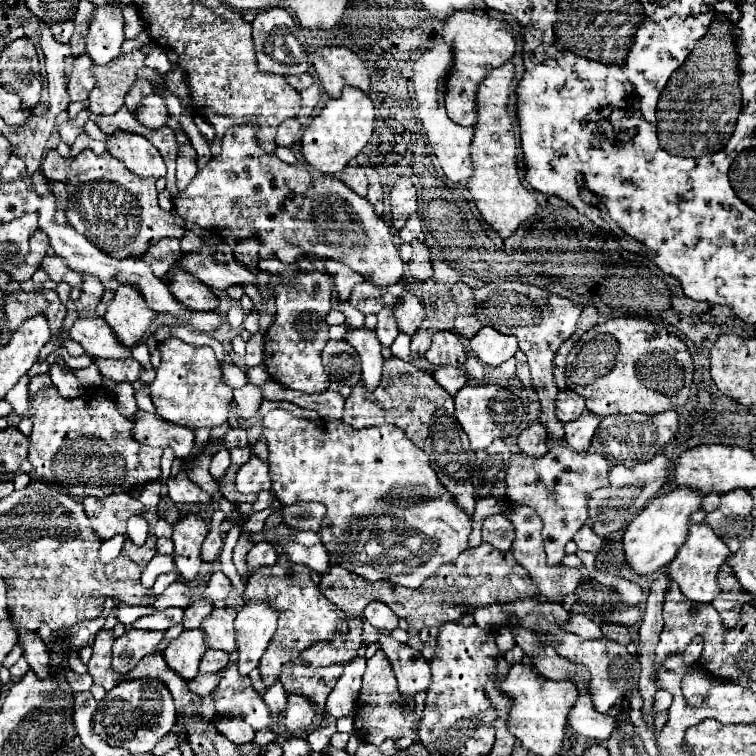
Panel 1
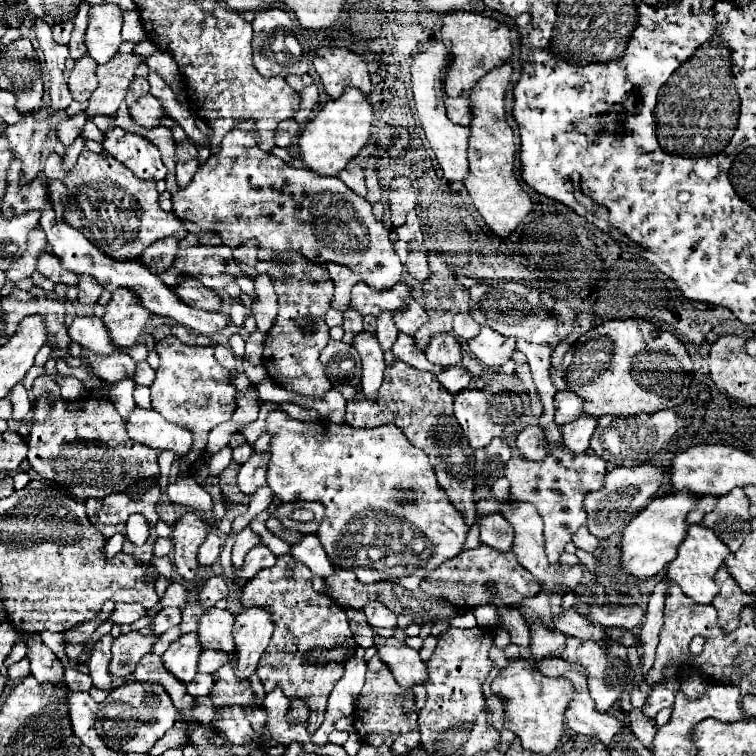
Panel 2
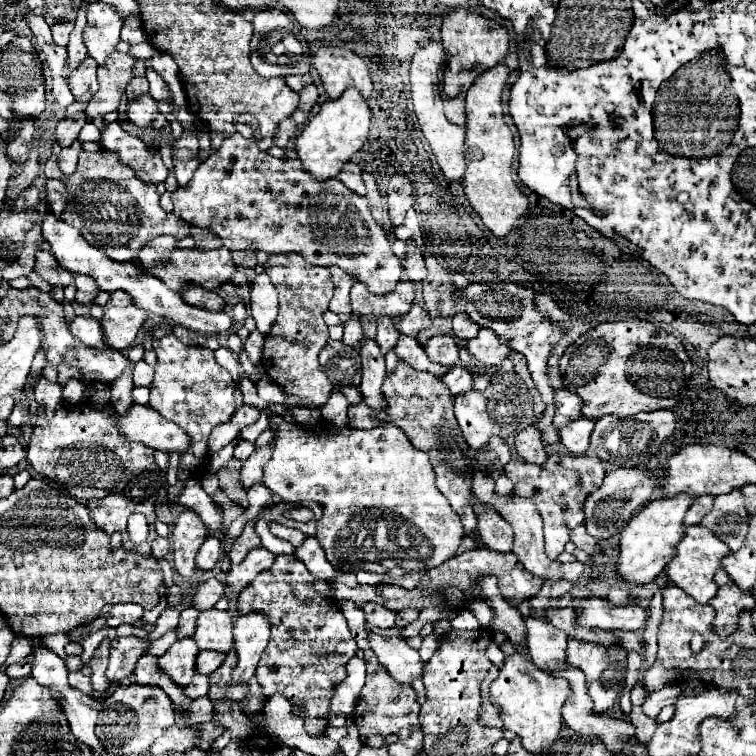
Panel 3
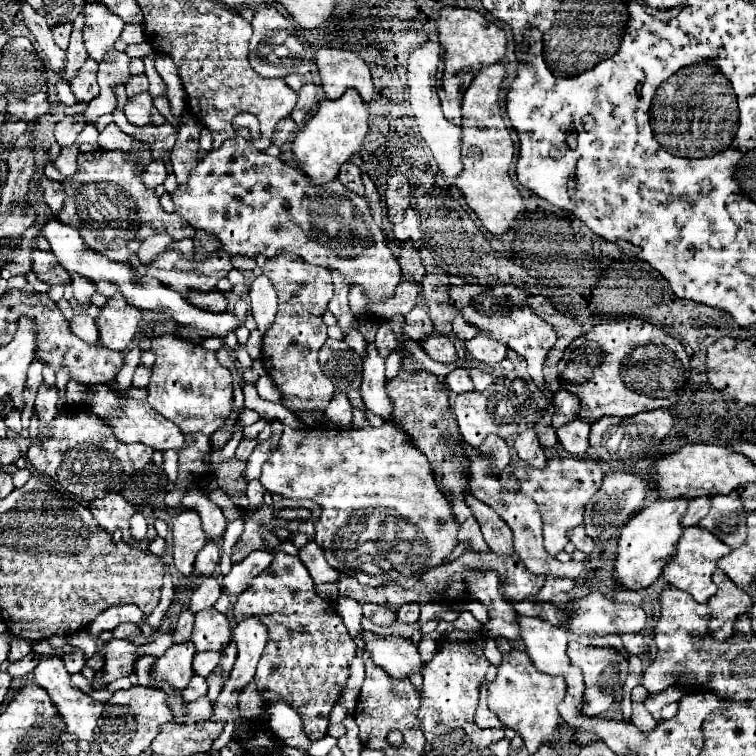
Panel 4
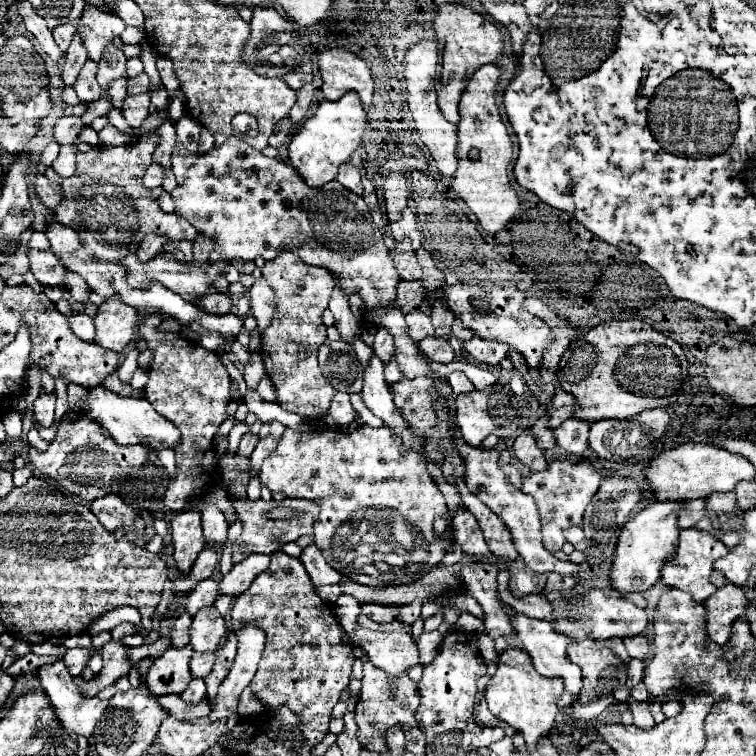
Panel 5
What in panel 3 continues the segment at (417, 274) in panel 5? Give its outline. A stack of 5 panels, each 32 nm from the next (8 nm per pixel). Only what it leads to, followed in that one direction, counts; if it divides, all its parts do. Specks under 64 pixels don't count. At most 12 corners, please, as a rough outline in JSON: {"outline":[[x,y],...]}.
{"outline":[[408,241],[406,258],[400,259],[404,280],[423,281],[428,275],[424,257]]}

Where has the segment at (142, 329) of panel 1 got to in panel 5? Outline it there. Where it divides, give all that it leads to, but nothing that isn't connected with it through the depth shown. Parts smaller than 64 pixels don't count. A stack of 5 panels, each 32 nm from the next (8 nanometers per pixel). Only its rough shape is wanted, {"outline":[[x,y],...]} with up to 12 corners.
{"outline":[[120,296],[104,298],[94,316],[94,344],[122,352],[140,316]]}

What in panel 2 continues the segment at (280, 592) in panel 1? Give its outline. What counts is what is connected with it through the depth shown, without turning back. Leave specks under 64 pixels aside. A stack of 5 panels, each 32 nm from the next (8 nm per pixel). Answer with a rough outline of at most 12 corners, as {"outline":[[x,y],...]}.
{"outline":[[292,556],[242,588],[242,608],[268,610],[276,626],[256,670],[324,722],[346,660],[308,654],[356,646],[344,610],[312,588]]}

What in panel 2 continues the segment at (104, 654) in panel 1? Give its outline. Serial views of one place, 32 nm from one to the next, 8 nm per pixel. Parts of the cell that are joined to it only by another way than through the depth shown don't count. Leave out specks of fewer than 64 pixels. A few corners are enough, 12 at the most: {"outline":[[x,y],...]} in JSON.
{"outline":[[104,635],[88,660],[92,684],[110,690],[108,668],[113,640]]}

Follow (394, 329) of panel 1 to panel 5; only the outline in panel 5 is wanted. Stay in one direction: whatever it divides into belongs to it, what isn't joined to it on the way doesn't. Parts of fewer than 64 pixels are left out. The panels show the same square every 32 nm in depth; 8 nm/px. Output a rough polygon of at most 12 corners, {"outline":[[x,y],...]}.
{"outline":[[376,332],[372,350],[384,364],[394,356],[390,332]]}

